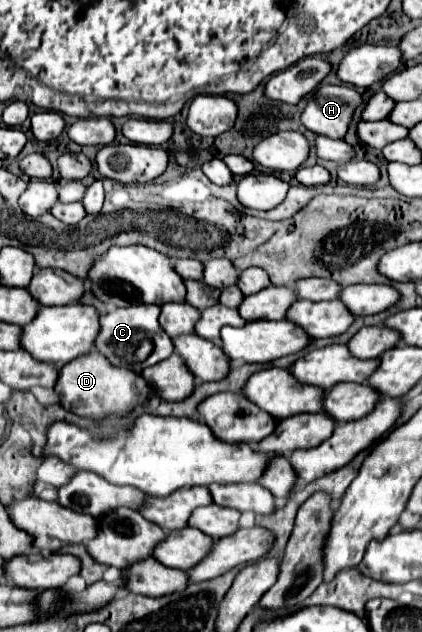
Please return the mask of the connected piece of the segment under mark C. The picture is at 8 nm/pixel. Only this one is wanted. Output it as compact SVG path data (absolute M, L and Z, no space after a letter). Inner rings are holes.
M136 304L136 306L128 306L128 308L118 308L118 310L112 310L104 316L100 316L102 330L96 340L96 350L102 356L106 356L114 366L122 366L132 372L142 372L144 368L166 360L168 356L172 356L174 346L172 346L172 340L168 338L168 334L162 330L158 316L160 316L160 306L156 306L156 304ZM144 342L152 344L148 354L144 354L140 350Z

